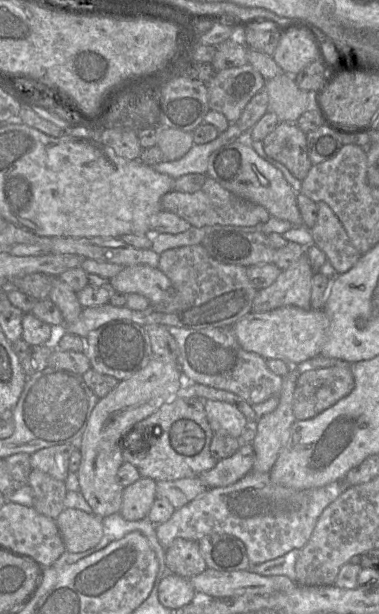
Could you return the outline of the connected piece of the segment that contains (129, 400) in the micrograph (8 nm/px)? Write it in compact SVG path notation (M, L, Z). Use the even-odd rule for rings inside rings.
M152 357L150 361L130 378L119 381L106 396L100 398L91 412L80 440L81 462L77 475L80 492L88 502L94 515L107 517L119 513L124 487L118 479L118 470L123 463L122 440L133 426L153 414L172 397L188 394L178 361Z

